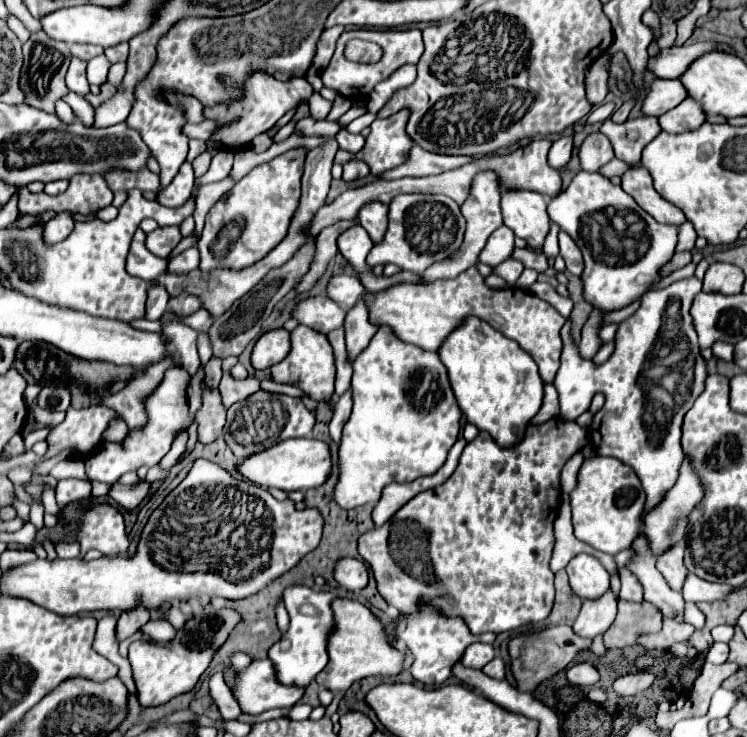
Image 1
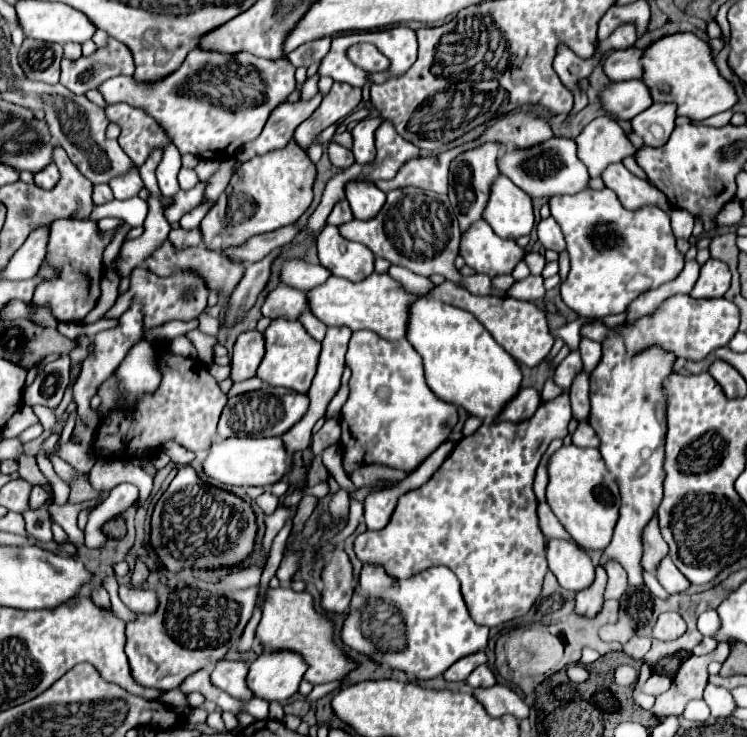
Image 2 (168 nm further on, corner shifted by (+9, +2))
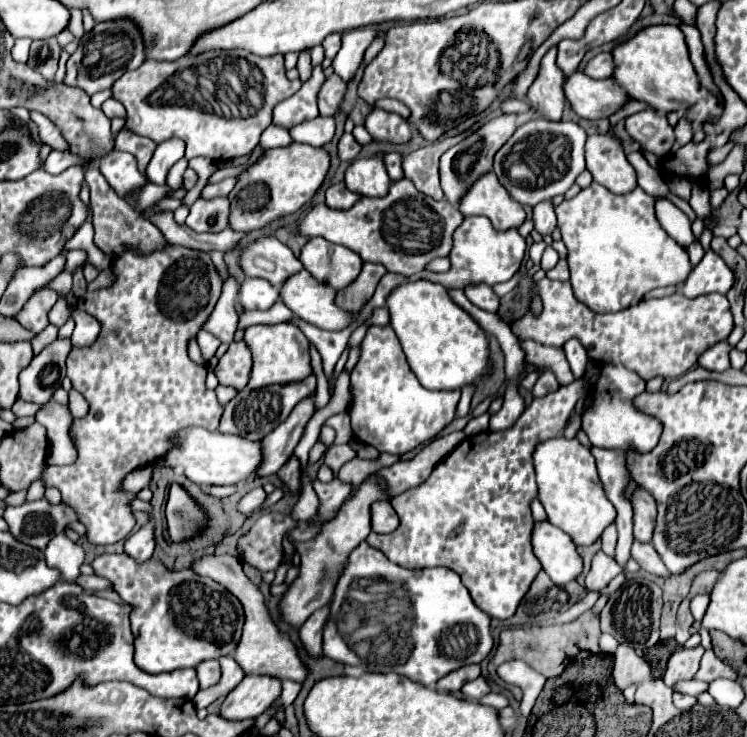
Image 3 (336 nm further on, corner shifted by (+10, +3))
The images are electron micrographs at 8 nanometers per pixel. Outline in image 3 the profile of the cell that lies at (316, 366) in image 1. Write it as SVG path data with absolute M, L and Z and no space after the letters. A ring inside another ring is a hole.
M289 322L271 324L271 326L265 326L265 324L251 326L245 330L245 342L249 344L253 354L253 372L249 380L251 388L301 382L313 372L311 356L309 356L309 340L297 326Z

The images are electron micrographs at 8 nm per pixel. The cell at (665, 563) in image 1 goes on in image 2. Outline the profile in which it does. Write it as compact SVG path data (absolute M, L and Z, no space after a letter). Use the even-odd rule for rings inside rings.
M654 515L650 519L650 523L646 525L646 529L642 531L642 545L644 545L644 555L642 555L642 567L650 573L656 571L658 561L662 561L662 557L668 555L668 545L660 535L658 529L658 517Z

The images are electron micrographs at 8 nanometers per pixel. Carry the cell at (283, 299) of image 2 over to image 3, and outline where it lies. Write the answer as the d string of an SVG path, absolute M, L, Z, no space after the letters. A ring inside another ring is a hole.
M247 278L241 284L239 302L247 310L269 310L281 298L281 288L261 278Z

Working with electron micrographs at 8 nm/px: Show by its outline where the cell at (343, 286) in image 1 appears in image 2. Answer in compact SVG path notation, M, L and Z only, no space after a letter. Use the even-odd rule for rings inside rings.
M288 259L280 269L280 281L300 291L310 291L312 287L324 283L328 277L330 273L322 265L312 265L304 259Z

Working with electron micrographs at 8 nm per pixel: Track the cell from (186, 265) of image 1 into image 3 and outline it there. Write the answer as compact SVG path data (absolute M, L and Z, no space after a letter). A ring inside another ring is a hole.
M215 198L215 200L197 200L191 206L191 212L187 216L187 226L195 232L219 232L227 228L227 216L229 216L229 200L227 198Z

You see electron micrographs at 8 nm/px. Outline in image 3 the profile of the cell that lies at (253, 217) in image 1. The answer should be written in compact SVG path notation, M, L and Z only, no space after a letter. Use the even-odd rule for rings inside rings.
M291 144L287 148L267 150L255 164L251 164L237 176L237 184L229 194L229 226L237 232L251 232L265 228L277 218L297 212L313 198L327 170L329 154L323 148L313 148L309 144Z

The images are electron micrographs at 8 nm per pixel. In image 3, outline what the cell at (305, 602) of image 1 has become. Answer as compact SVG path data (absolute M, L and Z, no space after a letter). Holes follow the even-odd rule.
M245 676L225 698L221 714L229 720L255 718L281 696L281 680L275 676Z

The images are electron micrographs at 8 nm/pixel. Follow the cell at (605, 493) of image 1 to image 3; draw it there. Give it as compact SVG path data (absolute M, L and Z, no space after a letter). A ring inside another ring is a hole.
M557 436L537 446L533 462L539 500L549 516L549 522L567 532L577 546L591 546L595 540L599 540L603 530L615 522L617 510L603 490L603 484L597 476L597 464L589 448L577 438L569 440L565 436Z

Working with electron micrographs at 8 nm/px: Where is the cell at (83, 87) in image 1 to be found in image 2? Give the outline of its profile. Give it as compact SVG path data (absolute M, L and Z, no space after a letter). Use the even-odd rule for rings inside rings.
M108 37L108 49L100 47L88 57L76 61L62 59L62 77L60 83L76 95L84 95L88 89L98 89L102 81L116 75L132 75L134 61L130 49Z

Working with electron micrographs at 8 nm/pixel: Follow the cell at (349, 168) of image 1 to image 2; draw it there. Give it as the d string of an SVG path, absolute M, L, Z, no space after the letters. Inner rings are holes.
M330 141L328 157L330 157L330 163L336 165L336 167L340 167L340 169L346 169L348 165L354 163L352 151L346 149L346 147L342 147L342 145L338 145L338 143L334 143L334 141Z

